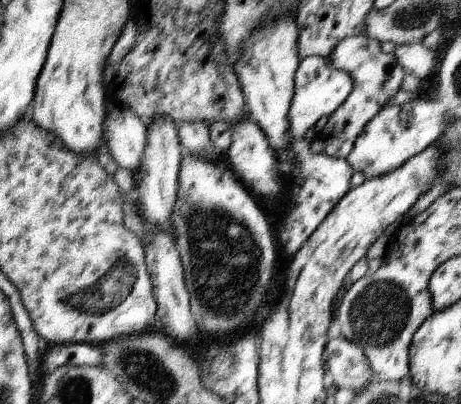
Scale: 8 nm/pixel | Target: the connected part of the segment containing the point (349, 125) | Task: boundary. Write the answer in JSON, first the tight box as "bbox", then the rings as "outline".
{"bbox":[317,33,405,159],"outline":[[[366,33],[347,37],[339,41],[335,50],[329,53],[329,60],[335,68],[347,71],[354,79],[354,92],[328,118],[323,130],[317,135],[325,145],[324,152],[337,159],[345,159],[351,152],[367,123],[371,122],[380,109],[390,102],[390,98],[401,88],[401,80],[405,76],[404,68],[394,53],[385,53],[381,43]]]}

